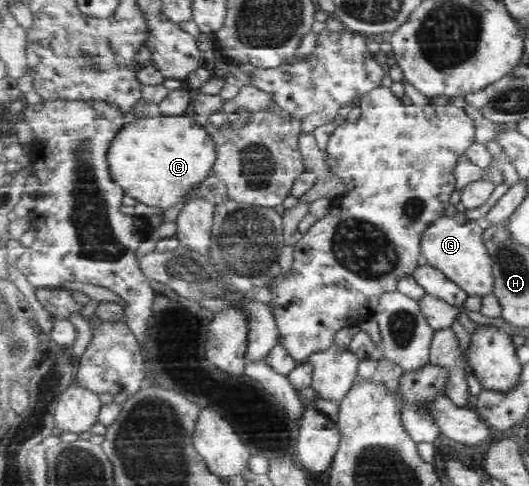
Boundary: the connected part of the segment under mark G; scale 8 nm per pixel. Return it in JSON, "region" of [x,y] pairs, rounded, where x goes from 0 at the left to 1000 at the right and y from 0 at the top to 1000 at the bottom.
{"region":[[[879,438],[832,447],[800,481],[798,525],[809,545],[853,572],[887,609],[915,613],[921,605],[934,603],[936,595],[934,537],[917,502],[915,479],[917,471],[909,471],[905,459],[898,451],[887,451]]]}

